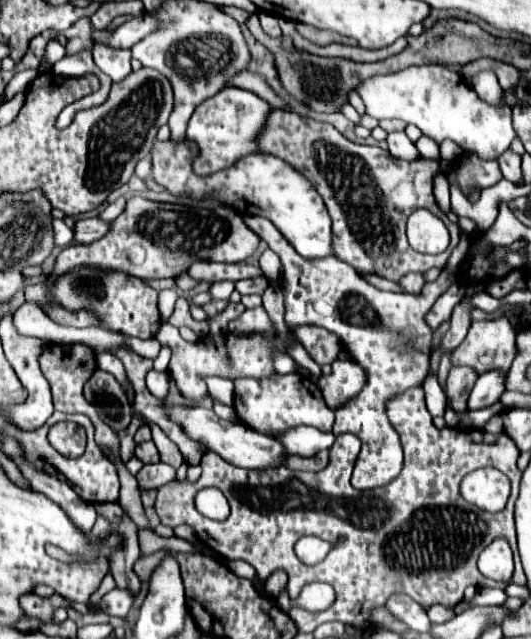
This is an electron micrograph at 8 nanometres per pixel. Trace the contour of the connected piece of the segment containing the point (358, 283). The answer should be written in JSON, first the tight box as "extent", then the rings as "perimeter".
{"extent":[244,215,470,489],"perimeter":[[[244,215],[244,223],[250,225],[250,229],[254,229],[254,233],[260,235],[282,259],[282,293],[286,309],[284,323],[288,331],[294,331],[300,325],[318,325],[328,329],[340,339],[348,357],[366,371],[366,385],[362,391],[336,409],[336,423],[332,433],[354,433],[362,441],[362,451],[352,473],[352,485],[356,489],[376,489],[388,485],[402,471],[404,453],[400,437],[388,421],[386,403],[406,389],[420,387],[424,383],[430,369],[430,357],[434,353],[434,329],[426,323],[426,313],[448,289],[448,285],[458,279],[458,268],[468,253],[470,237],[462,231],[461,240],[452,251],[448,265],[442,269],[438,279],[426,283],[422,293],[416,297],[406,293],[380,291],[366,283],[354,267],[336,257],[318,259],[318,263],[302,259],[274,227],[274,223],[264,217]]]}

